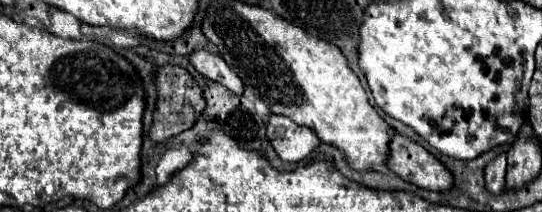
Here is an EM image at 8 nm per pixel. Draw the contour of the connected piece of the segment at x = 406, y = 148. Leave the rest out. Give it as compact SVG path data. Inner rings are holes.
M394 133L390 143L388 169L408 183L430 191L448 191L452 187L452 173L422 145Z

